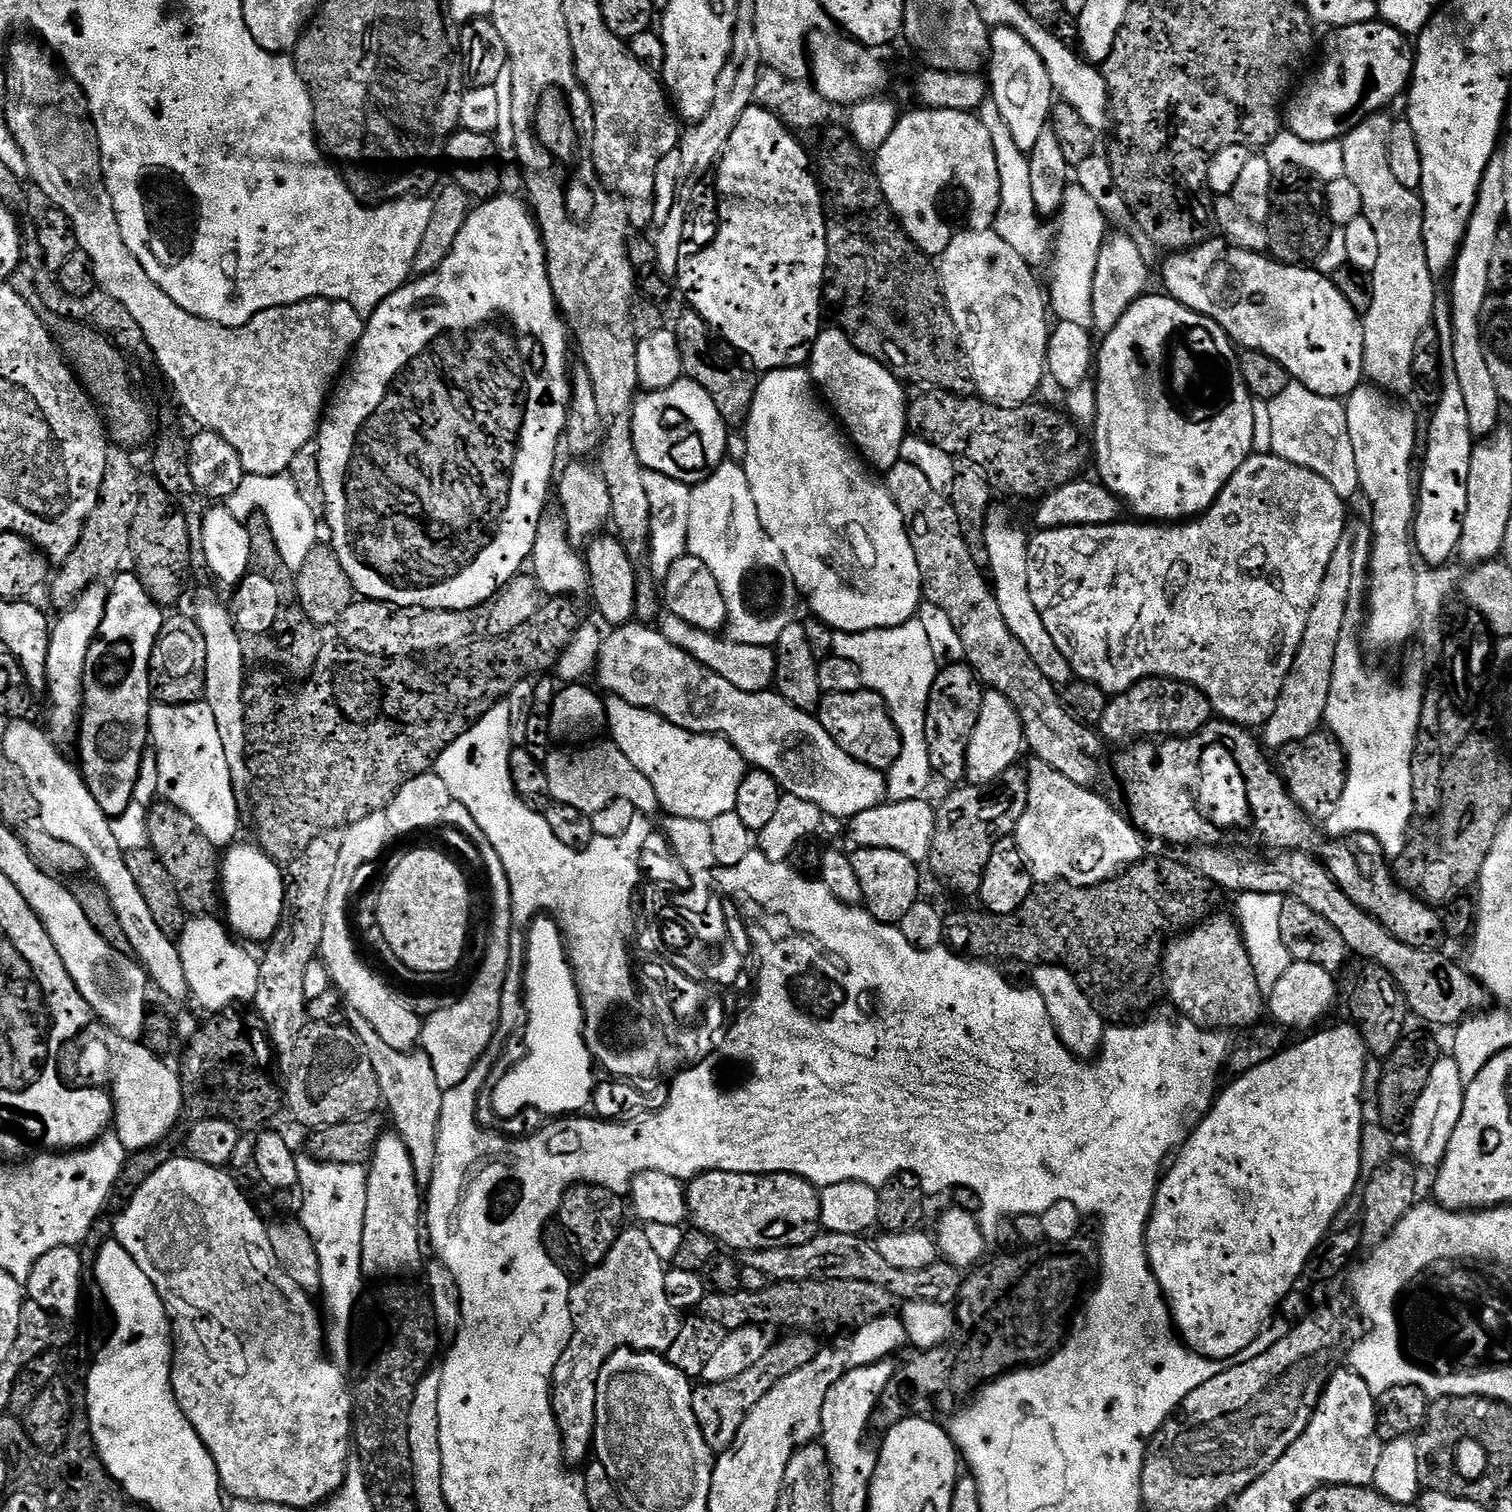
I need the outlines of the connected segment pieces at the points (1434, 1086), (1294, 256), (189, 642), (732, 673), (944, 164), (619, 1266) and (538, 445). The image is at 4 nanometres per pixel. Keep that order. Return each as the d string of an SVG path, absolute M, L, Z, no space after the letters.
M1453 1058L1437 1059L1436 1065L1430 1070L1430 1082L1426 1082L1426 1090L1422 1090L1406 1129L1408 1144L1412 1147L1411 1159L1421 1169L1435 1170L1444 1161L1450 1138L1458 1126L1458 1118L1462 1118L1465 1087L1462 1075L1459 1074L1458 1062Z
M1304 168L1279 169L1272 182L1272 205L1268 215L1268 246L1271 255L1281 264L1297 266L1315 265L1317 258L1326 250L1333 225L1324 206L1325 181L1319 180Z
M187 614L169 615L154 642L150 658L150 690L158 704L194 704L204 695L206 686L206 638Z
M665 615L660 622L663 636L682 651L690 655L712 672L725 678L732 686L747 693L760 693L769 691L775 683L777 658L773 647L760 645L740 645L715 633L698 630L683 622L680 618Z
M930 108L912 112L909 116L901 115L890 138L874 156L874 171L880 180L882 190L886 194L892 213L900 221L904 233L915 242L916 247L929 258L938 258L950 246L954 235L954 227L940 213L940 195L951 184L957 184L968 195L968 228L986 230L996 222L1000 213L1000 179L998 178L998 162L994 154L994 142L990 142L990 130L980 124L979 115L972 112Z
M625 1227L620 1237L614 1242L610 1254L601 1264L589 1267L588 1273L572 1284L570 1302L570 1314L572 1326L578 1330L578 1334L572 1334L574 1344L568 1344L562 1352L558 1366L555 1367L552 1378L552 1412L555 1414L556 1424L559 1426L560 1437L564 1446L565 1461L569 1464L583 1465L591 1455L596 1434L596 1380L598 1378L598 1362L602 1362L602 1356L617 1344L620 1348L631 1348L634 1352L658 1352L667 1354L670 1346L674 1346L674 1338L678 1338L682 1316L674 1306L670 1304L670 1298L666 1294L666 1264L665 1261L654 1254L650 1242L646 1242L646 1234L643 1227Z
M504 195L477 203L469 211L462 230L458 230L458 238L454 238L450 254L446 254L436 272L405 284L387 296L367 317L364 333L350 360L350 370L339 377L320 421L320 469L326 498L324 516L332 531L330 543L353 589L363 599L381 600L397 608L413 610L429 608L467 612L476 610L479 604L487 605L500 589L521 575L523 568L520 567L529 563L538 534L538 522L544 509L549 507L548 491L551 488L553 491L554 473L557 471L556 447L561 447L571 402L570 333L550 290L544 241L540 239L540 229L533 213L523 199L515 200Z

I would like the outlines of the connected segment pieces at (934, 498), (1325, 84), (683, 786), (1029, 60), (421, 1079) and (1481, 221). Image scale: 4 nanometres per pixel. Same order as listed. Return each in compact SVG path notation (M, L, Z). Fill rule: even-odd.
M900 460L898 463L886 474L886 487L888 493L894 498L894 502L898 506L898 510L902 510L902 518L904 519L904 525L908 528L908 537L910 542L914 546L914 558L918 558L918 570L920 571L920 587L922 589L922 596L925 601L934 606L938 606L938 609L942 610L946 614L947 618L950 618L950 623L954 626L954 630L957 631L958 637L962 640L962 646L964 647L964 660L969 668L976 671L976 675L980 677L981 685L987 686L991 691L1000 692L1005 695L1006 698L1013 703L1014 710L1020 715L1020 721L1024 724L1024 742L1027 751L1031 753L1033 757L1042 762L1046 762L1046 766L1054 766L1054 770L1058 770L1058 774L1064 775L1066 778L1070 778L1070 782L1078 782L1078 786L1083 788L1092 788L1096 786L1096 783L1104 776L1104 747L1106 747L1105 741L1102 739L1099 731L1095 727L1084 724L1081 720L1077 720L1075 716L1069 712L1067 706L1062 699L1062 692L1057 685L1050 682L1050 678L1046 678L1046 674L1042 674L1042 670L1038 670L1037 664L1034 662L1034 658L1030 658L1030 654L1026 654L1026 646L1022 646L1022 642L1018 642L1018 638L1014 638L1014 634L1010 634L1010 626L1006 626L1006 618L1002 618L1002 610L998 610L998 602L996 601L996 593L992 591L990 587L990 580L987 575L981 570L979 566L974 562L974 558L970 554L970 550L966 546L966 538L962 534L962 526L958 522L958 514L954 514L954 506L951 499L942 494L938 494L938 490L934 490L934 486L930 486L929 480L926 478L926 474L922 474L922 470L918 470L918 466L910 466L910 462Z
M1373 19L1365 24L1337 27L1331 34L1333 36L1324 48L1325 56L1320 69L1300 89L1295 89L1294 95L1286 104L1287 131L1306 142L1340 140L1366 118L1383 113L1387 104L1394 103L1399 96L1401 99L1412 82L1412 67L1416 61L1414 44L1405 33L1394 26Z
M612 696L607 701L606 711L608 714L607 727L610 732L612 728L611 743L616 744L618 750L622 750L622 754L626 754L626 758L630 758L630 762L634 762L634 766L638 766L642 774L646 774L646 778L650 778L650 786L654 786L658 794L660 808L667 815L710 822L721 814L735 811L738 789L742 786L746 765L742 754L738 754L738 750L730 741L722 736L687 732L674 726L668 720L664 720L658 713L630 706L630 702L617 696Z
M992 28L986 80L990 85L990 99L998 106L998 114L1002 114L1002 122L1006 122L1010 138L1014 138L1014 146L1030 154L1038 138L1042 138L1049 127L1054 105L1052 83L1050 74L1046 74L1046 66L1013 28Z
M349 1011L347 1013L347 1023L353 1032L365 1042L370 1042L372 1065L374 1066L374 1074L378 1074L378 1086L380 1087L380 1098L383 1107L388 1107L387 1115L390 1117L391 1127L402 1138L402 1142L406 1142L406 1150L410 1150L410 1162L414 1162L414 1174L418 1178L421 1186L427 1186L432 1183L432 1175L434 1174L434 1162L436 1161L436 1143L438 1142L438 1134L440 1133L440 1115L442 1114L442 1098L445 1089L438 1086L438 1078L434 1075L434 1066L430 1066L430 1058L423 1050L413 1050L411 1052L399 1052L390 1046L386 1046L386 1042L382 1042L382 1038L376 1036L376 1032L362 1018L362 1014Z
M1503 159L1490 162L1478 190L1478 202L1474 206L1474 214L1468 223L1464 240L1460 243L1460 252L1452 265L1452 351L1451 363L1458 374L1458 386L1462 386L1462 396L1466 398L1466 412L1470 414L1470 430L1473 437L1487 438L1501 427L1500 408L1502 401L1498 394L1498 386L1490 374L1490 366L1486 360L1486 340L1482 335L1482 321L1485 319L1484 304L1488 301L1490 289L1490 258L1494 258L1496 236L1505 227L1504 219L1509 215L1506 210L1506 170Z

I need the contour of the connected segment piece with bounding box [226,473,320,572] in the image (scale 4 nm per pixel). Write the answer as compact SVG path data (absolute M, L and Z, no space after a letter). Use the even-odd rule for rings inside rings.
M287 473L274 476L246 474L242 485L238 486L234 494L228 497L226 507L234 518L242 522L247 521L251 510L261 511L270 522L284 567L293 572L300 570L302 563L306 560L306 555L319 541L318 518L312 510L307 508L306 502L299 497L298 490L295 489L294 482Z

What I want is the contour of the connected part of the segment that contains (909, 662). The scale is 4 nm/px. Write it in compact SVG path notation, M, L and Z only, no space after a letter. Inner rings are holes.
M913 618L902 626L869 632L836 632L833 637L831 651L860 668L864 688L881 696L892 714L892 721L896 723L902 750L886 772L888 800L921 799L928 783L934 780L926 746L926 710L938 671L925 627L920 620Z

